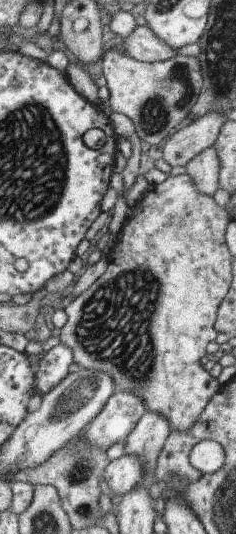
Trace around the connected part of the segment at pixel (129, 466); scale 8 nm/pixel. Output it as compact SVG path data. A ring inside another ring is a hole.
M122 454L117 459L109 461L104 468L102 480L115 496L122 497L128 492L142 477L142 463L134 455Z

